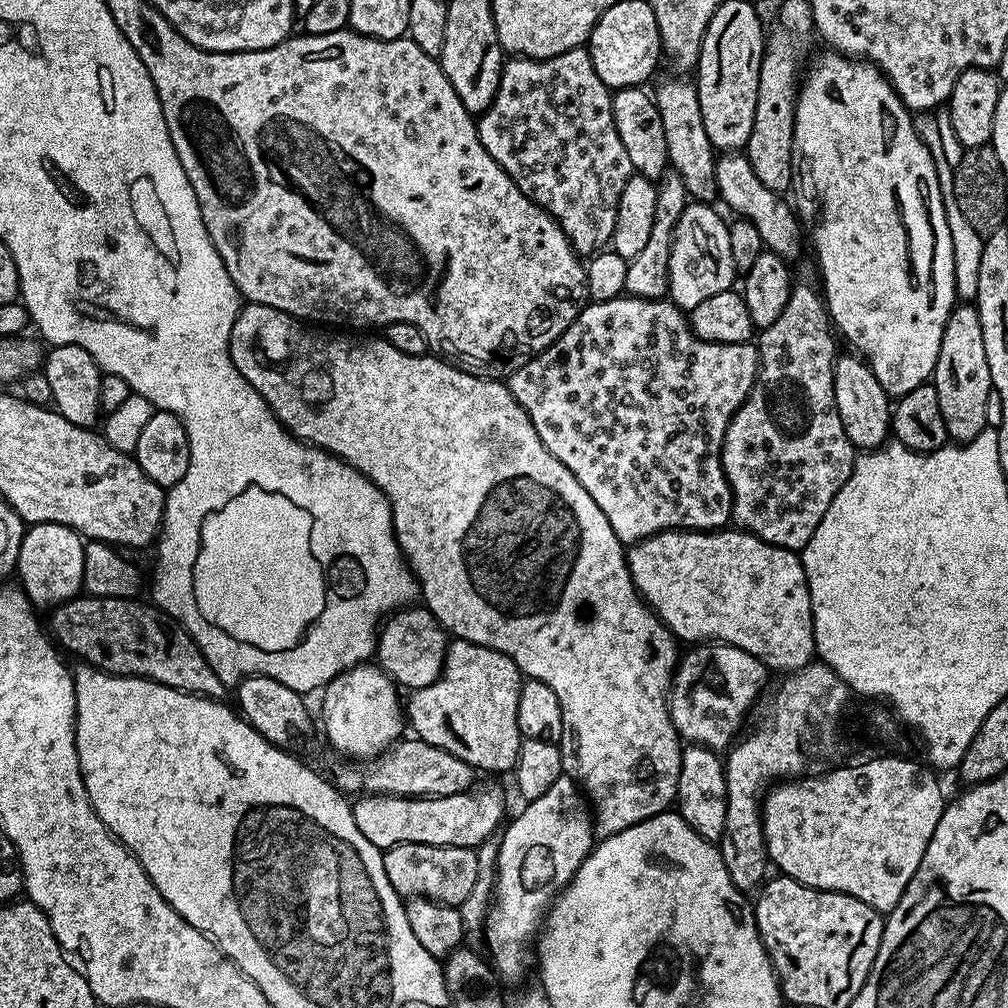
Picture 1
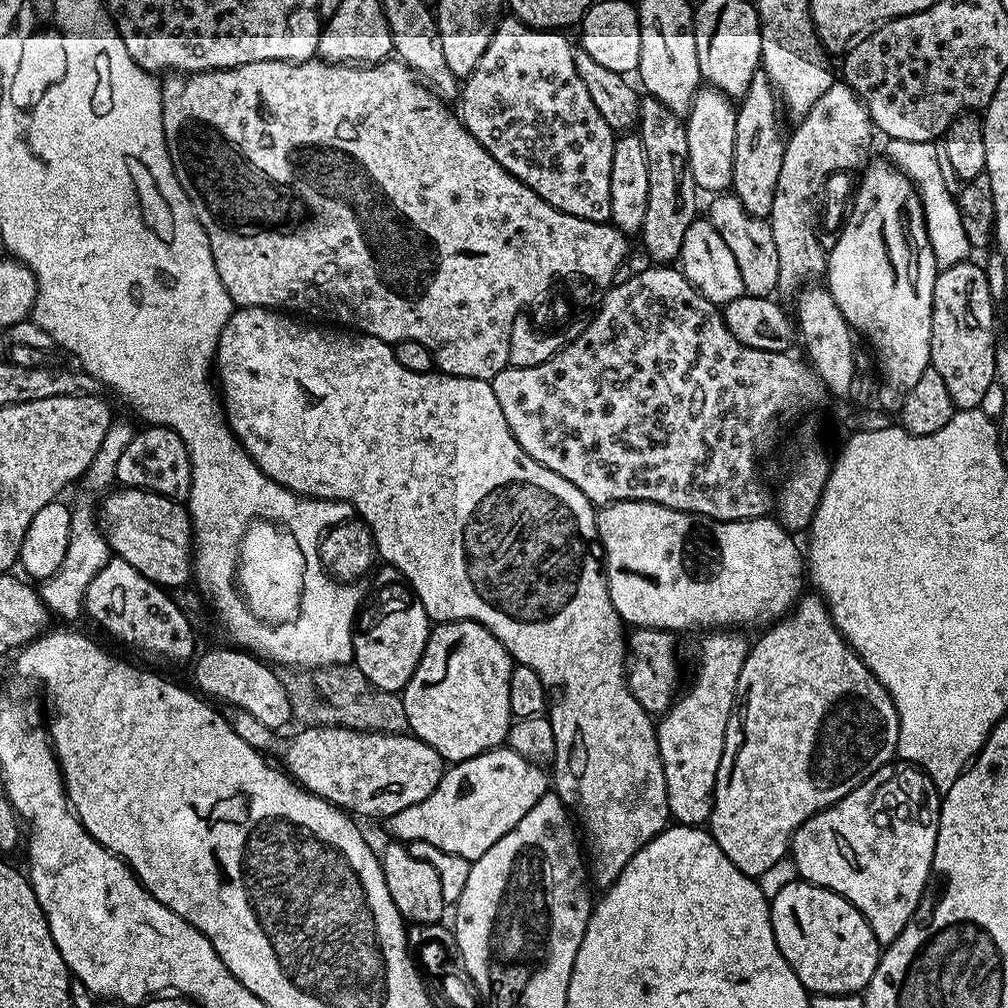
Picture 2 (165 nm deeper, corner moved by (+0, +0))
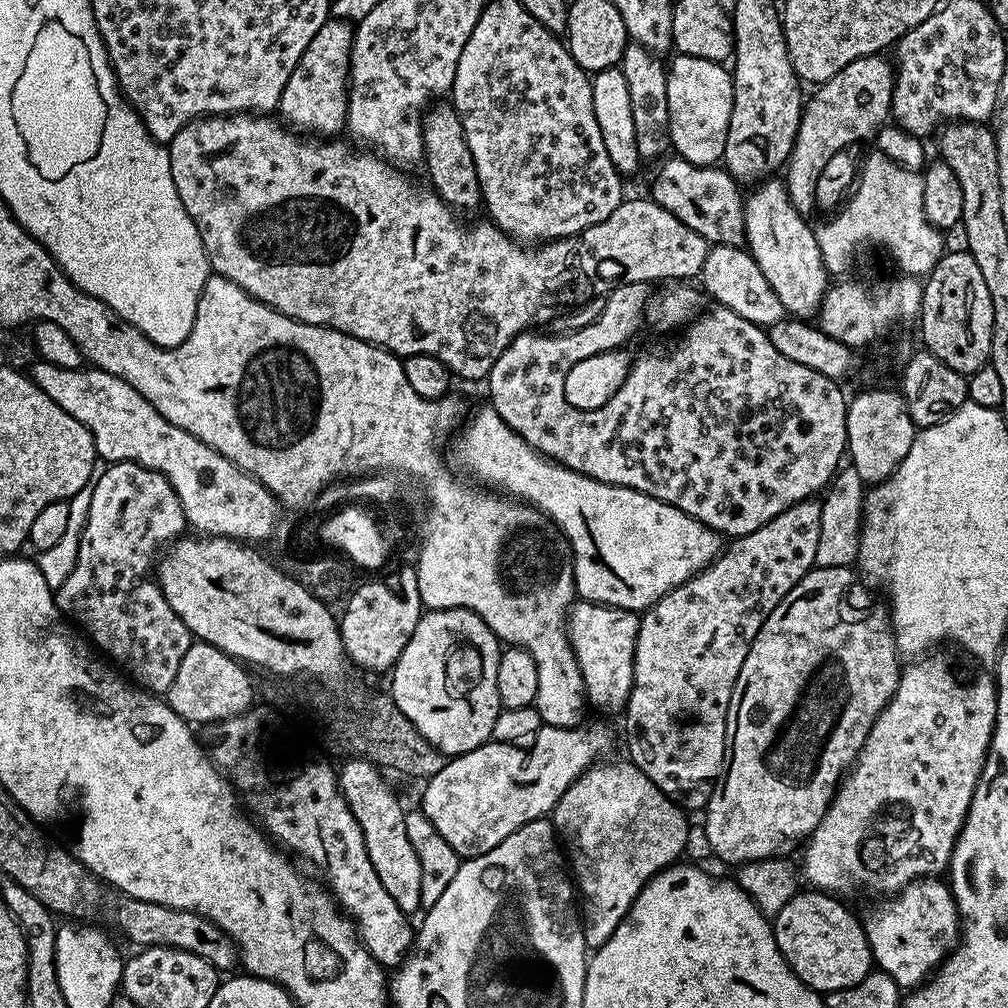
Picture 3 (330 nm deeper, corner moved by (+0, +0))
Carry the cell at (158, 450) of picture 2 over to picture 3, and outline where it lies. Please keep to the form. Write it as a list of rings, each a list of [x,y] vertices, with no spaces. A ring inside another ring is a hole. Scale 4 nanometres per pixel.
[[[133,460],[109,463],[102,478],[92,485],[88,521],[78,546],[78,562],[70,578],[66,578],[66,582],[62,582],[62,586],[54,592],[56,605],[65,617],[83,629],[91,643],[109,661],[115,662],[121,669],[128,668],[127,675],[139,687],[153,694],[167,693],[170,682],[174,682],[174,674],[178,674],[178,662],[186,658],[186,650],[190,650],[194,642],[182,618],[170,610],[170,602],[166,602],[157,577],[153,575],[154,561],[161,551],[160,544],[167,545],[177,539],[185,528],[182,502],[161,472],[143,468]]]

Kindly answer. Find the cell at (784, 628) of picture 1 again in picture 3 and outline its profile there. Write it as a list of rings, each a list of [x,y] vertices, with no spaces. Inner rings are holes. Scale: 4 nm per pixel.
[[[484,406],[484,409],[470,420],[455,437],[457,458],[470,471],[477,472],[504,488],[521,492],[516,494],[538,506],[539,511],[551,523],[553,520],[564,531],[564,536],[572,547],[570,563],[576,577],[576,595],[580,600],[593,600],[596,604],[609,604],[625,610],[647,610],[654,602],[658,602],[658,598],[662,598],[691,576],[698,575],[720,555],[720,533],[698,522],[698,518],[658,498],[648,496],[645,492],[633,488],[619,488],[616,484],[603,484],[574,470],[563,468],[556,461],[535,452],[490,406]]]

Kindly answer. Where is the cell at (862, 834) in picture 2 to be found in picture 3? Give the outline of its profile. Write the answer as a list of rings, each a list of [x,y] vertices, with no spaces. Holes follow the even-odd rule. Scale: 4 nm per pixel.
[[[921,878],[901,888],[885,904],[880,904],[867,917],[863,917],[864,933],[872,951],[875,967],[890,974],[902,990],[911,990],[924,983],[930,973],[943,961],[946,953],[955,948],[960,938],[960,911],[956,909],[956,898],[943,879]]]

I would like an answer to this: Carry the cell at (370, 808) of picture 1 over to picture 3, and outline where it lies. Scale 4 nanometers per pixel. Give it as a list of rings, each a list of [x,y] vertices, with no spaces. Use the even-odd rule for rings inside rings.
[[[587,724],[575,728],[541,727],[527,745],[528,749],[519,743],[489,742],[461,756],[451,757],[442,766],[442,770],[438,770],[438,774],[427,777],[425,784],[428,785],[424,788],[422,801],[426,818],[434,822],[438,834],[442,834],[442,838],[454,846],[461,858],[481,856],[494,850],[494,846],[498,846],[526,822],[547,817],[558,798],[566,794],[568,787],[584,773],[584,769],[592,767],[605,755],[603,752],[612,744],[611,730],[600,724]]]

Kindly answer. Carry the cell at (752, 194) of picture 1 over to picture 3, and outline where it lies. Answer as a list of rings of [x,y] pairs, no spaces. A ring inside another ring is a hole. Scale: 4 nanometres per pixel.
[[[676,54],[667,65],[666,106],[668,138],[675,155],[700,168],[716,166],[724,159],[726,134],[730,130],[730,110],[734,90],[732,73],[723,63],[687,54]]]

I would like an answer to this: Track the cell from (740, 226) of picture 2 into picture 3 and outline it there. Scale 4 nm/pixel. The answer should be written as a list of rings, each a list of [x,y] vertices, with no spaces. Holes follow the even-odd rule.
[[[673,155],[671,159],[665,159],[665,164],[657,170],[656,177],[652,180],[651,199],[655,200],[658,206],[670,210],[674,218],[686,222],[690,230],[700,232],[709,245],[729,244],[735,248],[741,247],[745,243],[745,197],[742,192],[740,196],[741,185],[733,180],[731,174],[723,167],[700,168],[678,155]]]

